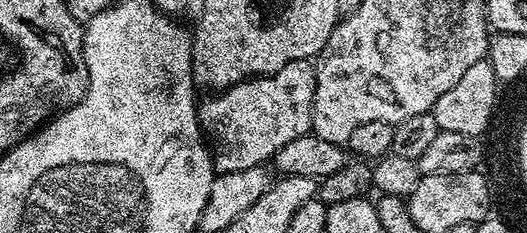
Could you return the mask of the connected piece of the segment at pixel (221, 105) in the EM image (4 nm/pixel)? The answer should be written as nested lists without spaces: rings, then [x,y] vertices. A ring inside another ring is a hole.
[[[292,61],[279,71],[262,77],[250,77],[227,89],[222,89],[210,101],[201,101],[197,106],[197,121],[211,150],[213,172],[230,173],[264,166],[291,139],[299,139],[313,128],[313,96],[315,95],[316,68],[309,61]]]

